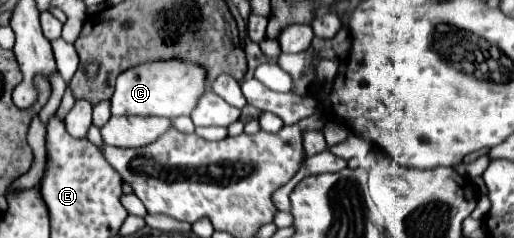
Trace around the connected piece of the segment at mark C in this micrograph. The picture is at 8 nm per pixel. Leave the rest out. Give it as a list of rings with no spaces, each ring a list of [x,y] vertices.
[[[181,61],[143,63],[117,77],[115,93],[111,97],[111,115],[161,115],[175,119],[179,115],[189,115],[203,91],[203,69],[197,65],[183,65]]]

